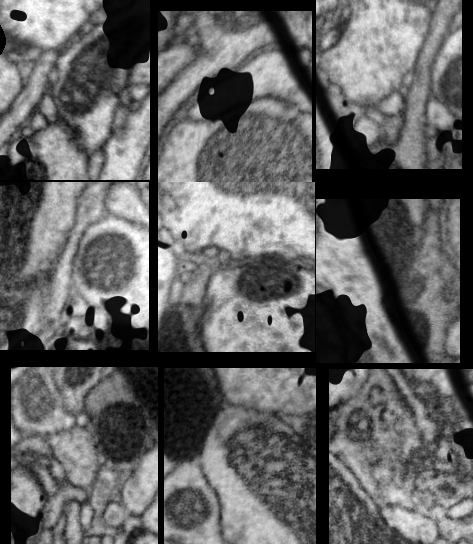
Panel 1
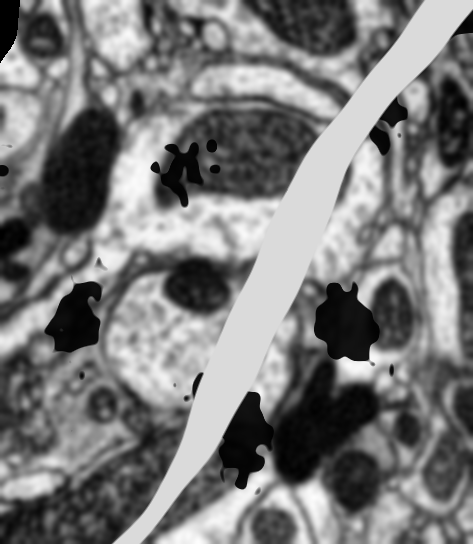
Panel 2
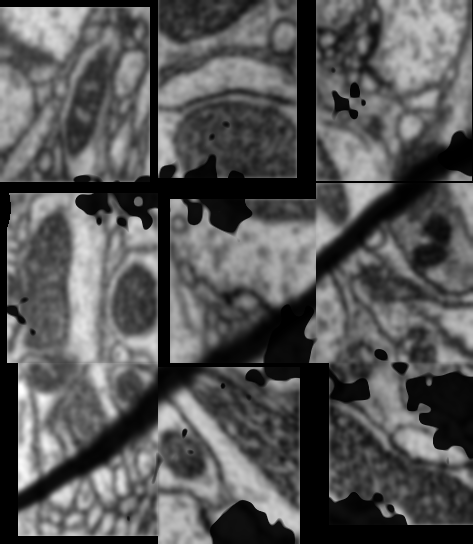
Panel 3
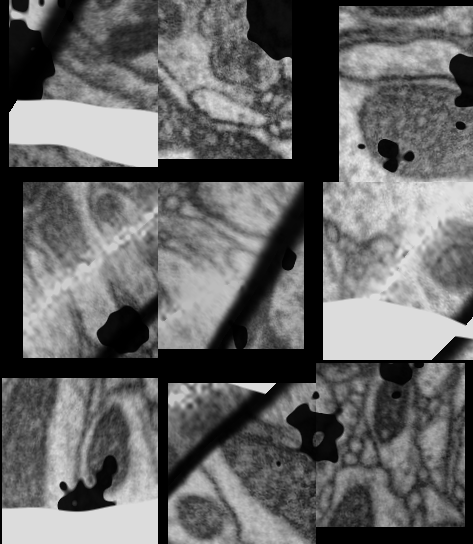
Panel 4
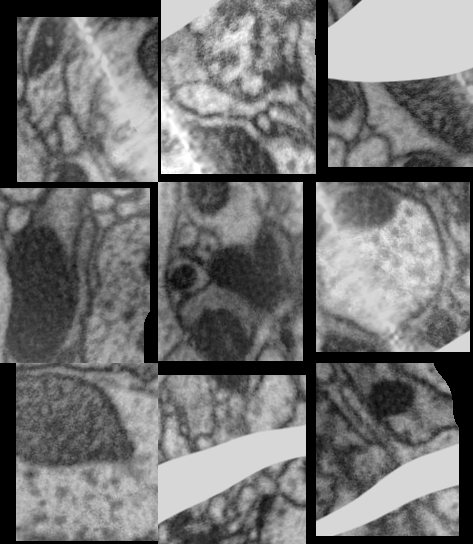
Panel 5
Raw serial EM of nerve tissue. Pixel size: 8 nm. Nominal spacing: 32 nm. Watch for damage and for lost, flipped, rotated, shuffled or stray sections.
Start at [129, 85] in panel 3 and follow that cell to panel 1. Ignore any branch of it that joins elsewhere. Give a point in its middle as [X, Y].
[174, 59]

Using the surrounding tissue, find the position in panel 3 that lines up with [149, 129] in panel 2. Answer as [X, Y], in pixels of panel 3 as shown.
[359, 151]

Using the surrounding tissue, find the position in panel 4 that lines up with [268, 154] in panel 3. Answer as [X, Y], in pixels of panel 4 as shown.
[460, 141]

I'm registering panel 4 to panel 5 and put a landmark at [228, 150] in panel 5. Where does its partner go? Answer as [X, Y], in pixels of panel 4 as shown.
[240, 153]

